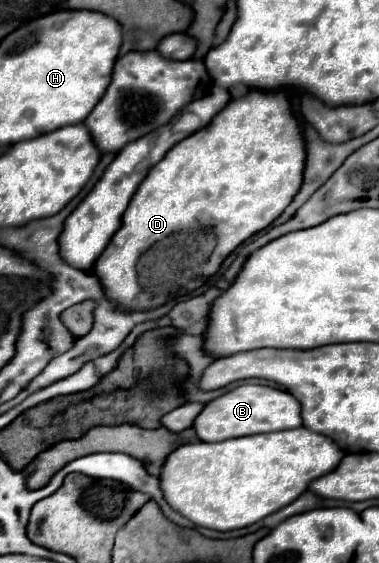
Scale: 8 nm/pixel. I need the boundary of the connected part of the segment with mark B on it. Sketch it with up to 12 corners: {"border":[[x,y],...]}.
{"border":[[238,386],[194,420],[204,442],[302,426],[272,386]]}

